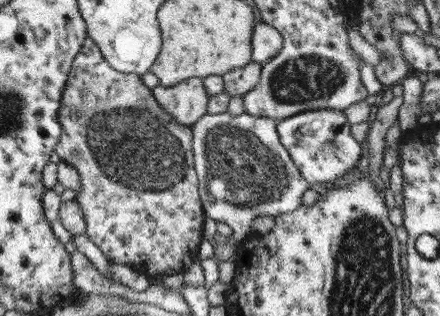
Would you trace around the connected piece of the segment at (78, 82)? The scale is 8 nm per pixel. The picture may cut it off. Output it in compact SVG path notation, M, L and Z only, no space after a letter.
M87 36L83 40L74 61L67 74L67 81L63 88L57 119L61 126L61 133L58 142L53 148L59 156L60 161L64 161L76 170L78 173L81 188L74 198L77 206L83 212L85 220L86 236L100 249L100 252L109 262L116 264L126 264L138 273L142 273L146 278L158 277L168 273L169 270L183 272L188 265L191 265L197 259L197 250L200 241L203 239L201 230L205 216L197 189L197 174L193 169L193 152L191 149L191 127L178 124L155 100L151 90L141 81L140 75L124 74L110 68L102 55L96 43Z

